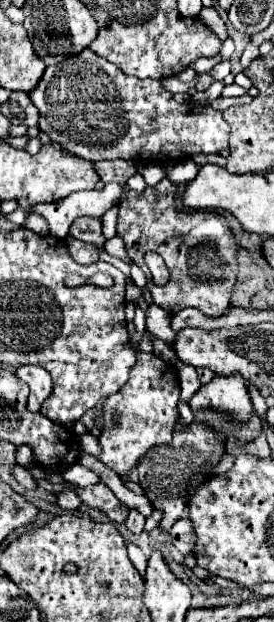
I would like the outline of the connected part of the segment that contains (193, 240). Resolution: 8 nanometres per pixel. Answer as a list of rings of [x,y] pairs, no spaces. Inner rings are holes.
[[[162,179],[154,187],[146,187],[144,193],[126,191],[122,197],[122,203],[118,205],[118,237],[122,237],[122,241],[126,243],[126,251],[128,251],[130,259],[148,277],[150,277],[150,271],[144,263],[146,253],[154,251],[166,261],[166,265],[170,269],[170,281],[166,285],[154,285],[152,281],[148,281],[148,285],[146,285],[146,289],[150,291],[152,301],[156,301],[156,305],[160,305],[170,315],[174,315],[186,307],[196,307],[208,317],[220,317],[230,307],[230,295],[232,295],[232,289],[236,283],[236,273],[238,273],[240,247],[236,245],[236,237],[234,237],[232,229],[228,227],[228,221],[222,215],[218,215],[214,211],[178,209],[176,201],[174,201],[176,191],[178,191],[178,187],[174,183],[170,183],[168,179]]]

